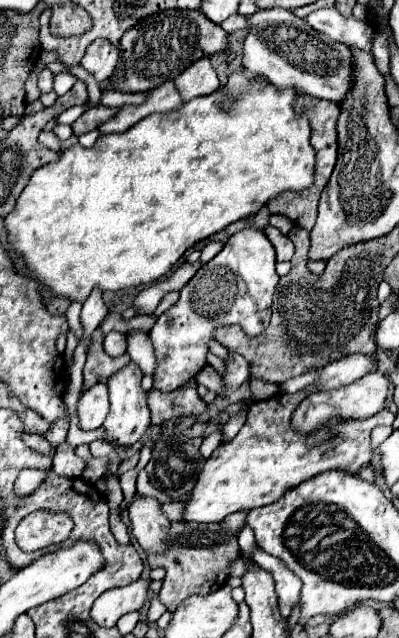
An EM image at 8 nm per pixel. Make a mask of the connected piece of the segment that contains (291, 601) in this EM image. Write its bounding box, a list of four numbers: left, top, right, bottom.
[252,548,300,618]

